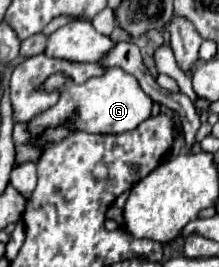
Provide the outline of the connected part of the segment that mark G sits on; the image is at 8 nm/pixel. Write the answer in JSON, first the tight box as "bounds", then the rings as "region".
{"bounds":[28,68,152,142],"region":[[[104,68],[104,74],[96,78],[88,78],[84,84],[72,82],[66,74],[52,74],[42,86],[42,90],[52,92],[52,90],[62,90],[60,100],[48,108],[46,112],[38,114],[28,122],[28,132],[32,134],[32,142],[36,142],[44,130],[56,128],[56,126],[66,126],[70,132],[72,130],[84,130],[90,134],[122,134],[134,130],[138,124],[142,124],[150,116],[152,100],[136,78],[132,74],[120,70],[120,68]]]}

